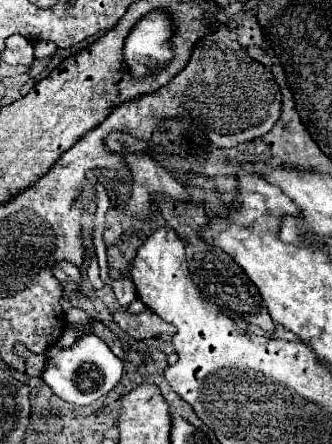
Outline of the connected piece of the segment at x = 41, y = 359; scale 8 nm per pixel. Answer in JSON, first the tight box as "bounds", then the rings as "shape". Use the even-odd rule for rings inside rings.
{"bounds":[16,344,46,376],"shape":[[[22,344],[16,346],[16,354],[26,358],[26,372],[30,376],[36,376],[36,372],[42,372],[46,368],[46,356],[44,354],[30,354]]]}

